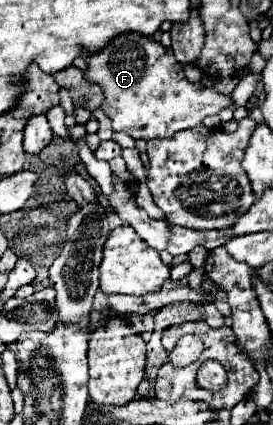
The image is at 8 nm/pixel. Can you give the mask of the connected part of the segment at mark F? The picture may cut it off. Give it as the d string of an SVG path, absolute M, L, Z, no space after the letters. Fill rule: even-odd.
M125 33L115 37L109 47L105 47L103 51L85 57L89 63L89 69L85 71L85 77L97 85L103 87L105 91L105 101L101 105L101 109L105 111L105 115L113 121L113 131L123 131L133 139L165 139L165 137L173 137L177 131L183 129L191 129L195 125L199 125L205 117L209 115L217 115L221 109L233 105L231 95L223 95L217 93L215 89L207 89L201 83L189 83L183 67L175 61L173 51L165 49L161 43L147 39L139 33Z

